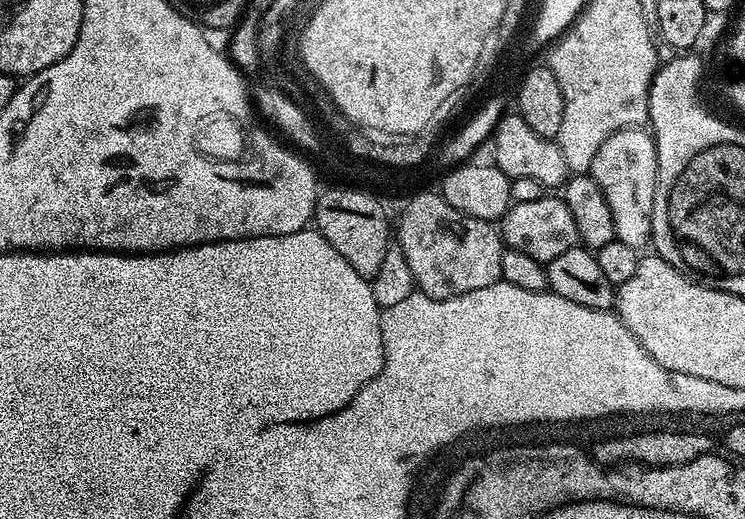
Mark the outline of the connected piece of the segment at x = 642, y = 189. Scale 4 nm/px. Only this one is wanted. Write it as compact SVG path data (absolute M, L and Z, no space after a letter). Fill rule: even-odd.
M643 127L623 128L606 142L602 142L598 154L594 154L591 176L602 190L614 214L616 239L626 242L626 246L640 250L652 239L652 215L654 214L654 190L656 189L656 141L651 131Z

